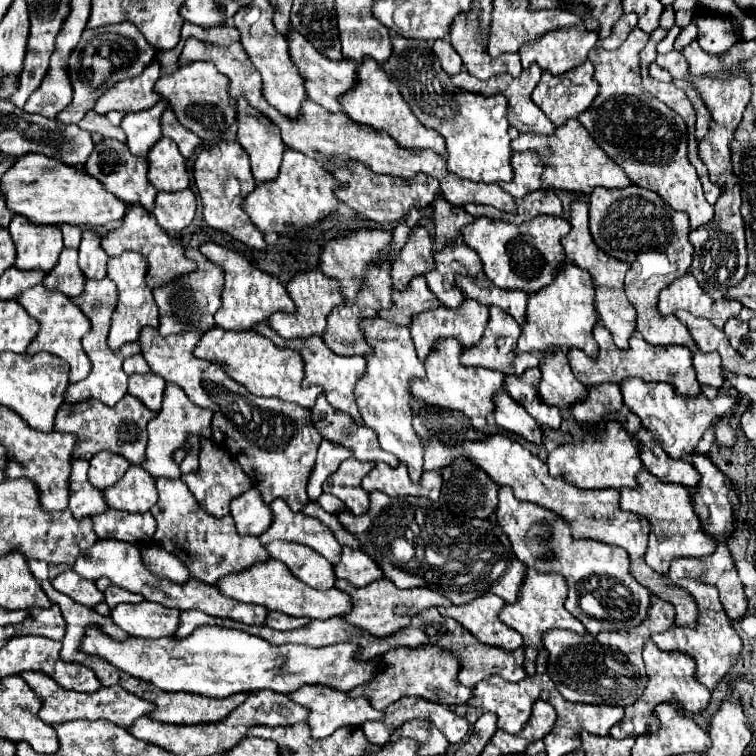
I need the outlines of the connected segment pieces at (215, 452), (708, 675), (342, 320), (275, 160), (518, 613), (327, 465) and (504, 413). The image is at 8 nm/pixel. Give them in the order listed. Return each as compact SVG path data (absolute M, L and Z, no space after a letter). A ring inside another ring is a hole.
M201 440L201 454L199 454L199 470L181 476L181 480L189 486L189 490L193 492L193 496L197 498L199 506L213 516L225 516L229 514L229 502L247 492L251 488L251 480L249 476L245 476L245 472L241 470L241 466L237 464L237 460L233 460L233 456L221 452L211 440Z
M679 580L677 586L683 588L685 592L689 592L695 598L695 604L699 608L697 626L695 628L673 626L669 632L653 634L651 640L661 650L681 650L681 652L693 656L695 662L697 662L697 680L705 688L713 690L719 684L719 680L723 678L723 674L735 664L735 660L737 660L737 656L741 652L741 638L737 636L737 632L733 630L725 610L721 608L721 602L719 602L719 596L717 596L717 588L713 588L709 584L701 584L697 580Z
M369 268L369 276L365 276L365 288L361 290L361 296L357 296L357 300L349 302L345 300L345 304L341 304L341 308L333 308L333 312L329 314L329 320L327 320L327 328L325 328L325 336L323 336L323 342L327 344L327 348L335 354L341 354L341 356L365 356L371 352L371 348L367 346L365 338L363 338L363 332L359 328L361 320L365 318L375 318L379 310L383 308L389 308L391 306L391 276L389 276L389 268Z
M235 100L237 110L237 140L249 154L255 180L265 182L277 178L285 144L269 118L251 108L245 100Z
M527 568L525 574L525 584L521 584L521 596L517 596L515 604L505 604L505 608L501 610L501 622L505 622L509 628L517 630L523 636L523 648L525 648L525 670L527 674L535 674L535 656L539 652L541 644L541 634L549 628L567 628L573 630L577 634L585 634L583 624L571 616L563 602L567 598L567 584L563 580L563 576L557 576L557 572L537 572L535 568Z
M327 440L321 442L319 452L317 452L317 462L313 466L313 472L309 476L309 488L307 488L307 496L311 502L315 502L321 496L321 486L323 482L339 468L339 464L347 458L351 458L353 454L337 444L331 444Z
M501 392L501 396L497 396L497 400L493 400L493 402L497 404L493 418L499 428L503 428L507 432L515 432L529 442L539 444L543 440L543 432L535 424L535 420L525 412L525 408L521 408L521 404L513 402L507 392Z

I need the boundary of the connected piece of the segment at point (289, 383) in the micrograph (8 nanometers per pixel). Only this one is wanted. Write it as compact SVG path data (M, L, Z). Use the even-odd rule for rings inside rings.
M211 328L205 332L195 346L193 354L203 360L215 360L219 366L241 386L245 386L255 396L267 396L267 398L279 398L283 402L299 404L303 408L313 408L315 398L319 396L319 388L303 388L303 360L301 356L291 348L279 348L269 338L261 336L252 330L227 331L223 328Z

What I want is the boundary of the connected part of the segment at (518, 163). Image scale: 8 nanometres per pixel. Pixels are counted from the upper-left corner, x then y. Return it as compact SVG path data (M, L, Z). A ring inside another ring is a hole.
M515 152L511 156L513 164L513 180L509 184L499 184L505 192L509 192L513 198L523 198L529 192L539 190L541 184L541 170L543 164L535 156L535 152Z

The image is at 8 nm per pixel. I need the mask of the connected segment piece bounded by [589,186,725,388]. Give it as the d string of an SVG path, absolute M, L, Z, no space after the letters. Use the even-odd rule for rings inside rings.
M627 186L623 190L595 188L589 198L589 226L595 244L609 256L627 262L629 272L625 276L625 292L637 312L637 330L653 346L681 344L693 352L693 366L699 384L721 388L725 384L721 370L721 356L717 352L703 354L695 340L689 336L685 324L675 316L661 316L657 310L657 296L675 278L687 274L693 260L693 244L689 242L689 218L685 212L669 208L659 194L639 186Z

